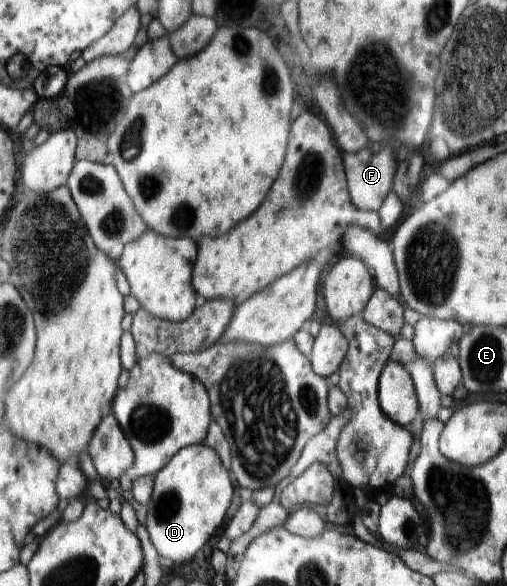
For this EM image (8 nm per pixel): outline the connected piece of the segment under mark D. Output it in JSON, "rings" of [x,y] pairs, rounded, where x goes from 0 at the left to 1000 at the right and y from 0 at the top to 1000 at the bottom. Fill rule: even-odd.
{"rings":[[[402,756],[359,765],[316,805],[306,807],[304,831],[288,865],[292,875],[284,896],[312,947],[331,962],[371,957],[375,951],[383,951],[394,940],[394,933],[424,913],[422,906],[442,889],[442,879],[458,855],[458,841],[462,838],[446,797],[438,794],[436,782],[422,766],[414,766],[414,761],[406,763]]]}

